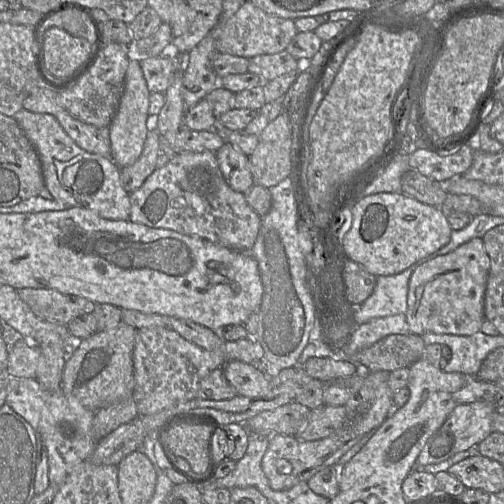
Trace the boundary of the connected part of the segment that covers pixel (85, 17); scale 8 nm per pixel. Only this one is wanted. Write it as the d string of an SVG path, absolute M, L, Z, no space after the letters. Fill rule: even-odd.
M67 9L48 19L41 27L40 32L45 33L48 29L57 27L70 35L86 39L91 44L91 48L95 45L96 40L95 26L90 14L76 9Z

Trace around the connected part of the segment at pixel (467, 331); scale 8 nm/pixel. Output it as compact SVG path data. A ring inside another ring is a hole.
M473 238L454 251L417 267L408 285L405 315L410 333L468 336L481 331L489 270L490 259L481 238Z

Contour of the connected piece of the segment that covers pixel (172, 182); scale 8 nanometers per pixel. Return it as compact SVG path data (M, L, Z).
M212 151L177 153L162 168L157 168L143 183L130 193L129 220L151 228L173 230L180 234L196 236L222 247L249 252L261 225L261 216L246 201L245 194L234 191L226 182L216 153Z

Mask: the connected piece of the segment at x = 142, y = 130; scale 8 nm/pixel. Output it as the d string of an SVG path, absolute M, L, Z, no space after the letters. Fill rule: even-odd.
M131 58L118 110L108 127L110 131L110 158L120 169L133 164L142 154L148 134L150 94L139 59Z

